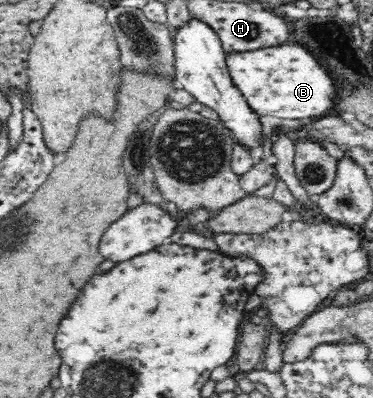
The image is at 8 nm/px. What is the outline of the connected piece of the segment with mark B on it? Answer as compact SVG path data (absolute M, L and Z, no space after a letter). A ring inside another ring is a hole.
M284 42L278 46L250 52L234 52L226 58L232 81L260 116L278 118L320 119L333 114L338 106L335 79L320 64L320 60L298 42Z

